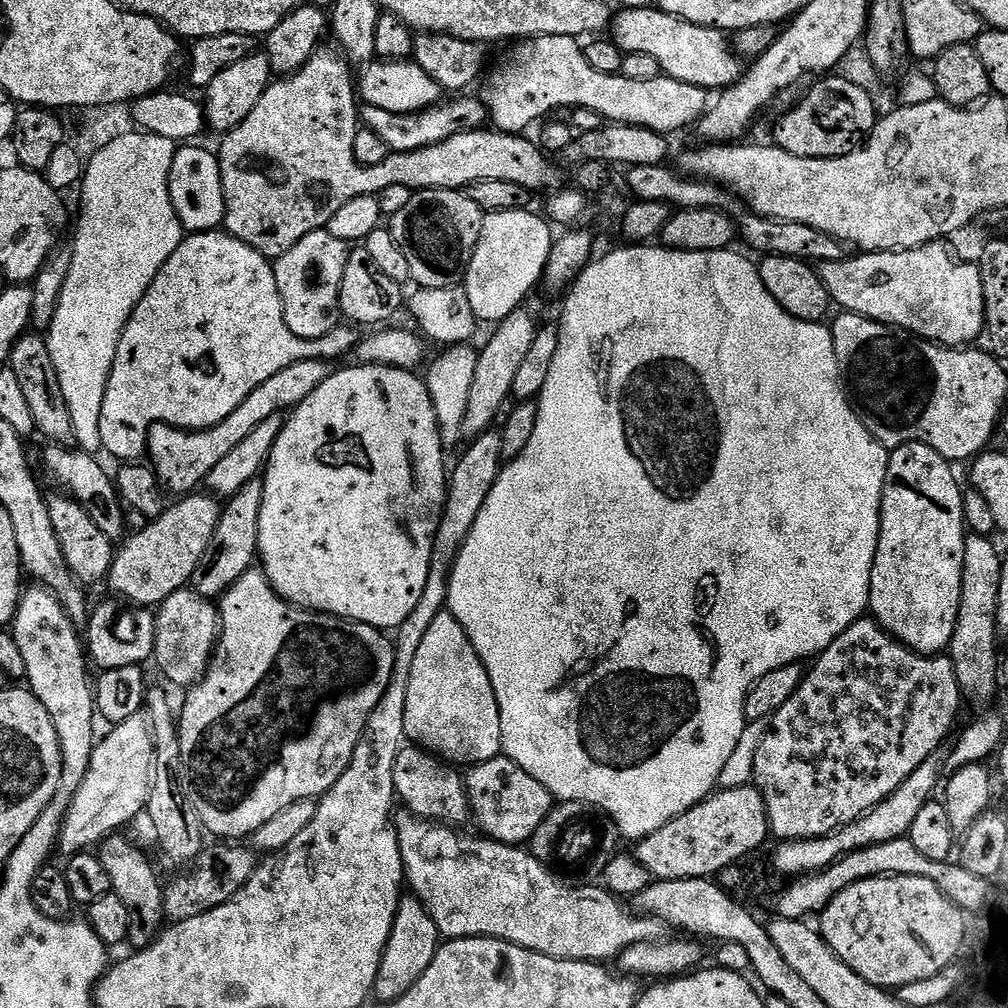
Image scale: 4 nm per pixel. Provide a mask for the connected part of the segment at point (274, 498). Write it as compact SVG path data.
M331 375L285 419L284 429L268 455L262 473L264 497L258 522L258 560L261 565L264 563L262 571L272 589L289 604L381 630L395 630L410 618L418 598L422 598L422 590L426 590L432 561L428 540L436 537L448 488L436 488L436 480L432 480L432 492L428 488L412 488L408 476L404 480L388 480L388 476L396 476L392 468L376 472L376 468L364 464L356 472L356 460L352 464L348 460L352 456L344 448L336 448L336 380Z

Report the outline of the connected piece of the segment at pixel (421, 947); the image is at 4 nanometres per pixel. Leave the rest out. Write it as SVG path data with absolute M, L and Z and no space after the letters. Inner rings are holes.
M404 894L400 897L400 905L394 914L394 926L390 938L386 942L386 950L382 954L382 962L378 966L378 978L374 989L375 999L381 1002L402 998L426 974L430 962L434 962L434 954L442 943L440 928L430 918L426 906L418 897Z

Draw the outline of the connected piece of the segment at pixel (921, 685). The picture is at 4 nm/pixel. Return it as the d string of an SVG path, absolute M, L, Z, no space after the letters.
M872 618L854 621L826 651L815 657L813 664L816 665L812 669L810 667L807 669L800 688L790 698L790 702L786 702L786 706L782 706L782 710L778 710L772 717L769 733L763 739L762 746L759 747L754 759L752 776L754 786L763 794L768 807L768 826L771 835L777 836L775 839L780 842L829 836L831 832L836 832L839 828L865 816L870 809L878 806L890 794L894 794L894 790L898 790L898 786L902 786L902 782L906 782L906 778L910 778L910 774L914 774L914 770L918 770L918 766L922 766L926 758L937 755L941 751L940 747L943 746L944 739L948 735L949 737L953 735L952 727L956 724L956 715L960 712L960 704L962 705L958 678L954 674L952 661L947 655L924 656L895 640L881 624L877 624Z

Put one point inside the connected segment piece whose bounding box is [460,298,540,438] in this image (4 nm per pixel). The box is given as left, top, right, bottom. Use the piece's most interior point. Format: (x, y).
(497, 364)

